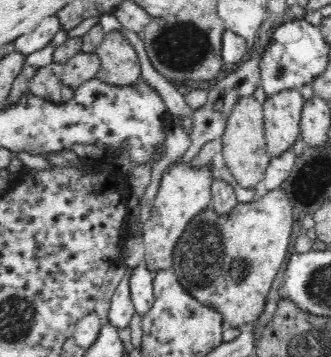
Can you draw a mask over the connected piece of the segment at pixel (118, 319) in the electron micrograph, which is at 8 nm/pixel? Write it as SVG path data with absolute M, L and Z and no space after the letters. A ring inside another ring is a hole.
M126 268L122 280L118 283L116 290L111 296L111 306L106 322L112 323L116 329L126 328L132 318L134 318L135 306L130 296L130 276L132 269Z

